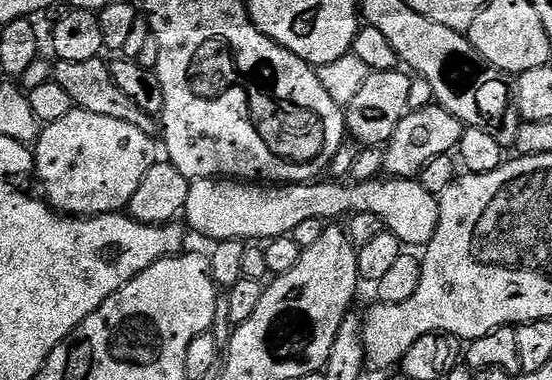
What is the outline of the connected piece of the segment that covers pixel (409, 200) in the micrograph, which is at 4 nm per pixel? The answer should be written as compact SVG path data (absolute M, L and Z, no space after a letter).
M230 177L197 179L189 189L189 201L185 201L183 215L187 219L186 226L191 226L197 234L204 235L210 241L270 241L279 239L282 235L291 235L297 225L305 221L339 221L342 215L350 217L361 213L374 213L382 221L384 228L397 236L399 242L408 248L426 248L435 236L439 220L439 201L436 195L423 187L418 178L387 177L370 179L364 183L323 182L260 185L255 181L240 181Z

